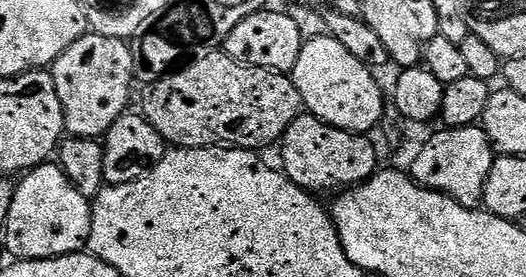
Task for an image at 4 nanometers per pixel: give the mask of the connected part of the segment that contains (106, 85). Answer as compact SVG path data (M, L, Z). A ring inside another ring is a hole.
M87 32L53 61L51 73L55 80L55 92L59 92L59 104L63 104L65 129L74 138L104 139L108 129L130 109L129 93L133 90L133 78L135 82L135 67L133 51L126 40Z

